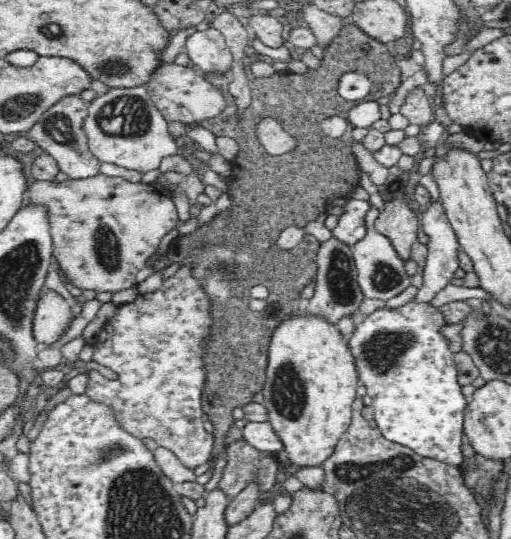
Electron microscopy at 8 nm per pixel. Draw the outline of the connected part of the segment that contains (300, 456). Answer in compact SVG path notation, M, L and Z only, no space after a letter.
M314 313L285 315L275 327L269 345L266 362L266 379L259 391L263 396L262 405L268 412L268 422L284 445L284 451L294 467L315 467L332 455L337 441L352 421L353 403L359 392L359 372L355 356L349 350L337 324Z

